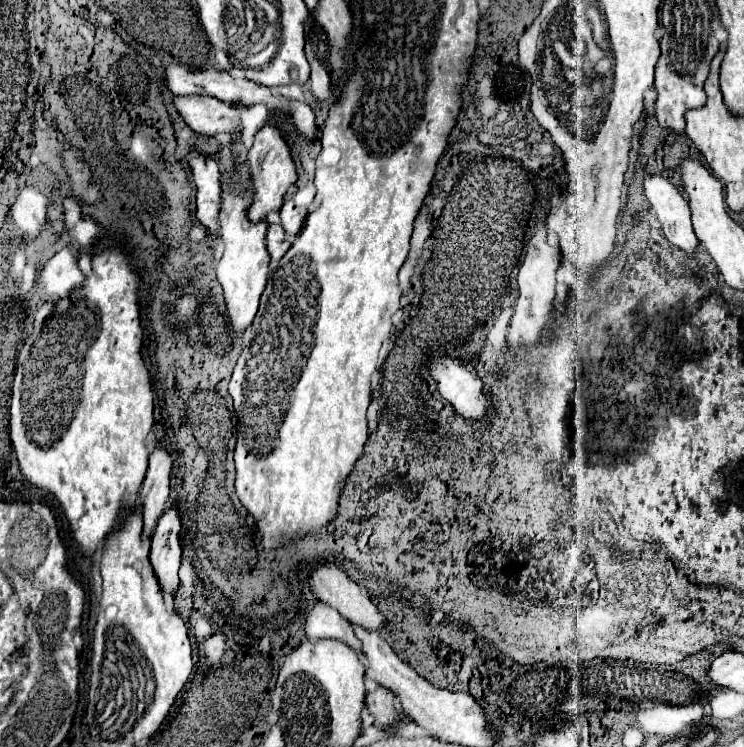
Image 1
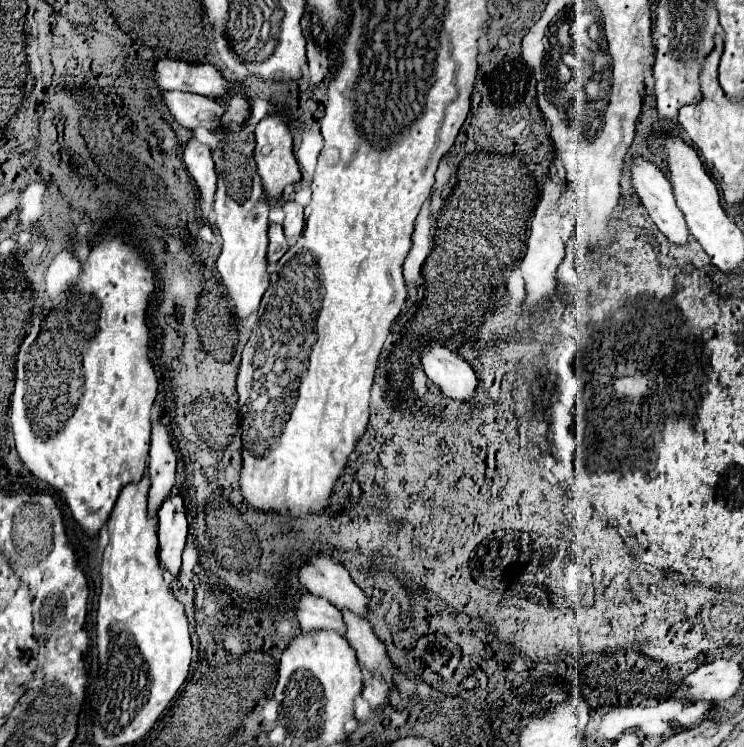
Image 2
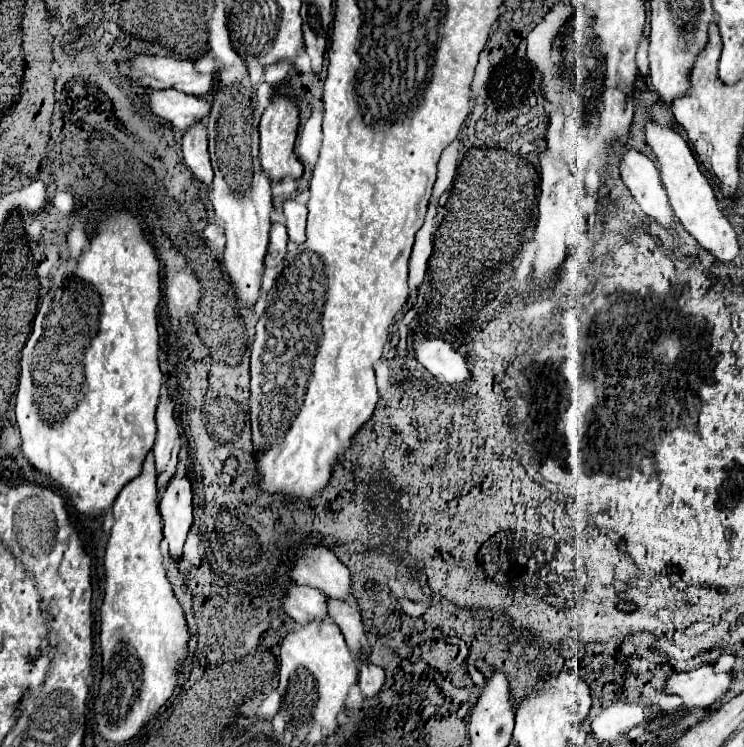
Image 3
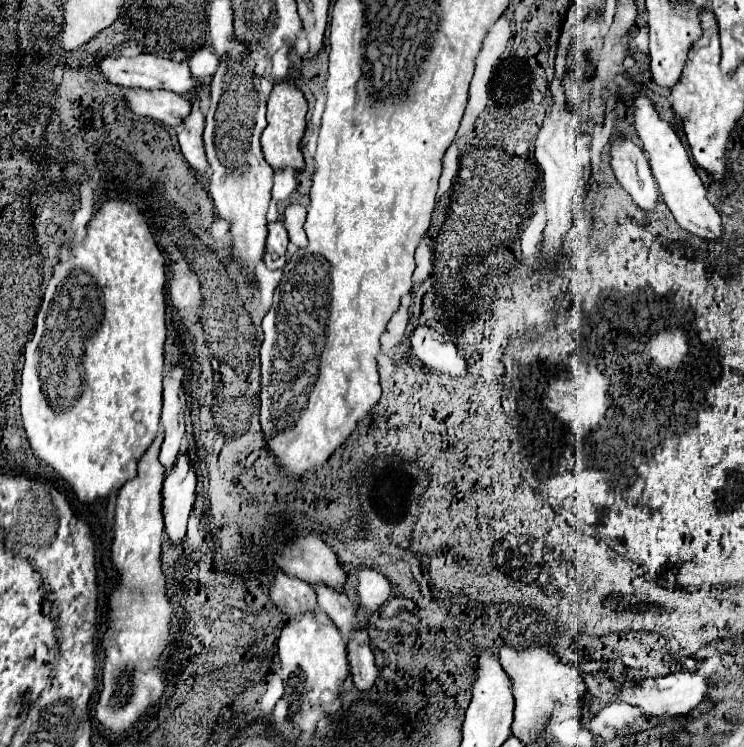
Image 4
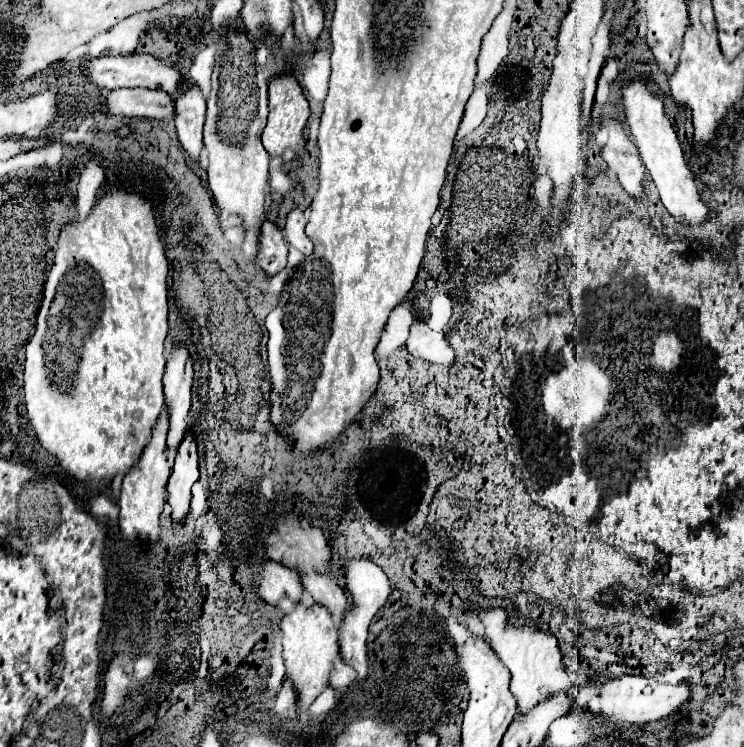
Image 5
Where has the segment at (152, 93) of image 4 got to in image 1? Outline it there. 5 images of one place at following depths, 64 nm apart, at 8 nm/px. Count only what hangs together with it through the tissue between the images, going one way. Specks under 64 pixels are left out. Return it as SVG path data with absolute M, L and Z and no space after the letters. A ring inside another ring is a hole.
M176 96L174 104L194 132L208 136L216 136L220 132L242 134L240 110L232 104L212 96Z

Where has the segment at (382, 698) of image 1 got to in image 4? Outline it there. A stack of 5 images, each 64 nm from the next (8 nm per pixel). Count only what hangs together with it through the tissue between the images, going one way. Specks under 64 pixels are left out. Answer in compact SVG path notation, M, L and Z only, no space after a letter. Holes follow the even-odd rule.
M358 628L356 636L352 636L352 640L348 642L348 656L350 656L352 680L356 688L362 692L368 692L376 684L380 670L374 662L374 654L368 646L368 634L364 630Z

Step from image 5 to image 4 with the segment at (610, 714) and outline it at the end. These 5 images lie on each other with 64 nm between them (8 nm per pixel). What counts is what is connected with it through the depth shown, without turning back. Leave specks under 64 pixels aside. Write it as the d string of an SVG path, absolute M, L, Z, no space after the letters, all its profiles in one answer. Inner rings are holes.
M678 672L678 674L668 674L662 678L646 678L640 680L638 686L628 688L616 696L612 696L610 700L620 700L632 706L638 706L642 710L644 716L662 716L662 714L688 714L690 710L698 708L706 698L708 692L712 688L712 680L698 674L698 672Z

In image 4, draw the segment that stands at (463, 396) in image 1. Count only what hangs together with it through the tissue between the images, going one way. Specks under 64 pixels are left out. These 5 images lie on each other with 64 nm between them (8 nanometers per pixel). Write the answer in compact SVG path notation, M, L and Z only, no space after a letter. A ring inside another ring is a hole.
M418 326L410 336L412 352L426 366L450 378L462 378L468 374L466 360L458 354L456 346L442 334L428 326Z

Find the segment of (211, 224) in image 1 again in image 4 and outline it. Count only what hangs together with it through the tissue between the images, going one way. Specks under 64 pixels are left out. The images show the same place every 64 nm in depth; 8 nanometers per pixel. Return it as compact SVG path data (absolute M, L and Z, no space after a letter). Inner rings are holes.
M192 98L192 114L188 116L188 120L184 120L182 130L178 132L178 142L180 142L180 150L184 154L184 158L188 160L188 164L200 172L200 174L208 174L208 160L206 160L206 150L204 150L204 114L198 106L198 100Z

